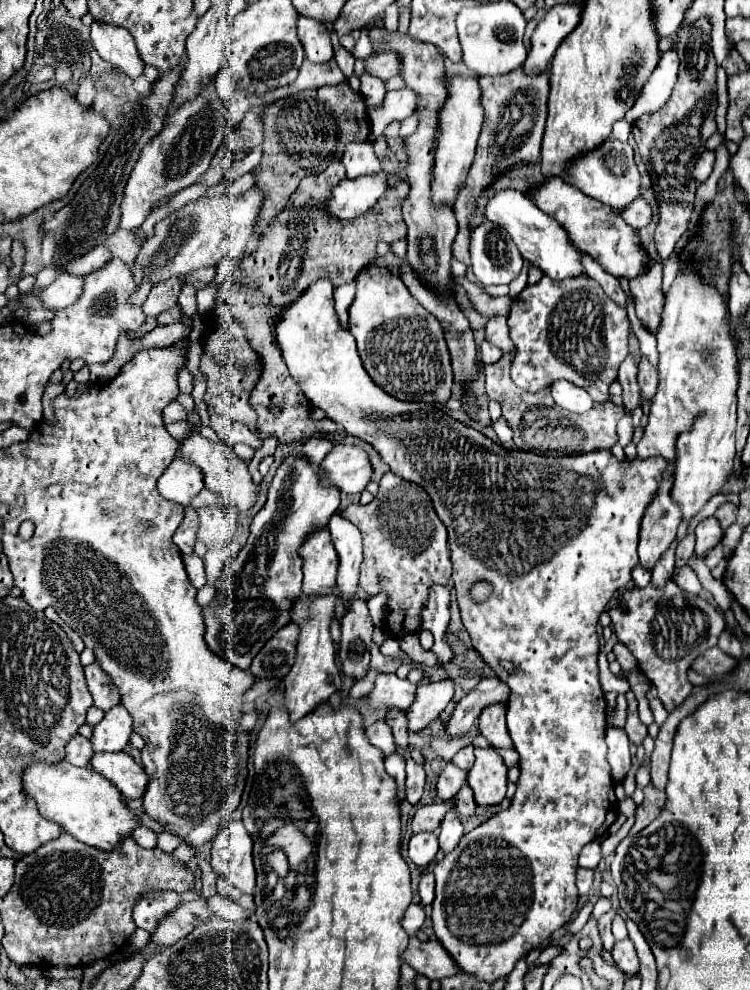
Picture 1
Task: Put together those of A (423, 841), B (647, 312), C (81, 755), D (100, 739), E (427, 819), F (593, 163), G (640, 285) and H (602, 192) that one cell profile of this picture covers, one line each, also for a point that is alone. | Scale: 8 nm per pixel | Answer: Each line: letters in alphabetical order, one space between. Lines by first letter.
A
B G
C
D
E
F H

